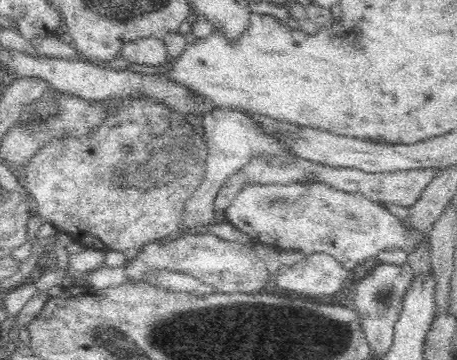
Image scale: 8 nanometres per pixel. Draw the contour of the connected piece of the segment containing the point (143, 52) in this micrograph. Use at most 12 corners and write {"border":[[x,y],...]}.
{"border":[[154,37],[126,42],[120,58],[139,65],[163,65],[168,50]]}

